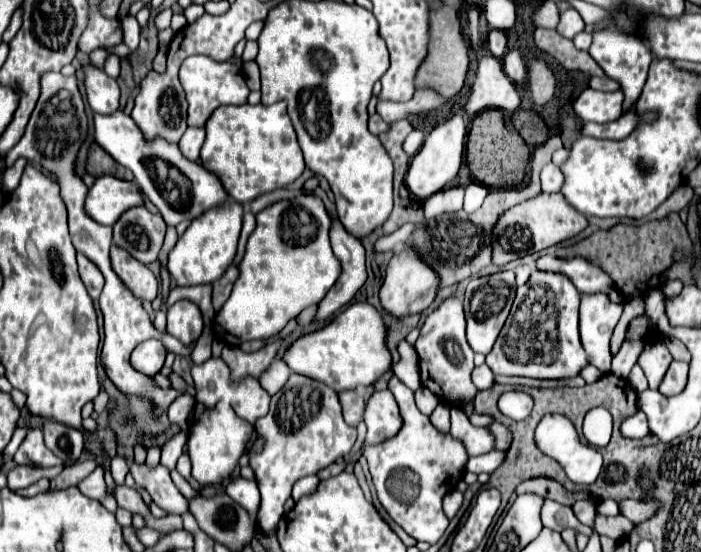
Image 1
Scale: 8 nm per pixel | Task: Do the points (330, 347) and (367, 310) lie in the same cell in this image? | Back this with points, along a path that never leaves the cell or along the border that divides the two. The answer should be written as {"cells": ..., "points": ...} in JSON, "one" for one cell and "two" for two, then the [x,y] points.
{"cells":"one","points":[[339,342]]}

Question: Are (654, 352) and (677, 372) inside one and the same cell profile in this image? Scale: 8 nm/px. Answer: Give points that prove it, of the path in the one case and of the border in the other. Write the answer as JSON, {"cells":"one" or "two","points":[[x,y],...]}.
{"cells":"two","points":[[658,390],[673,360]]}

